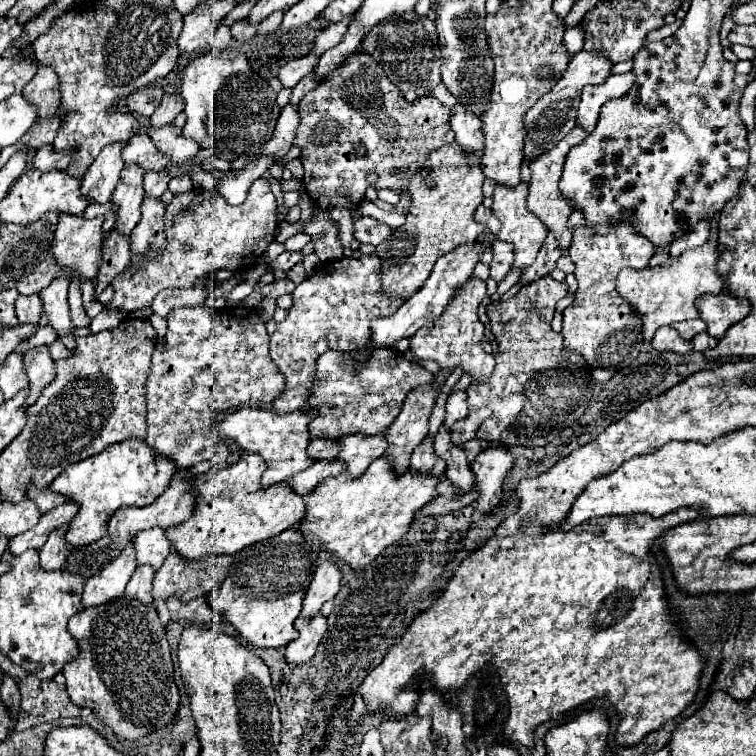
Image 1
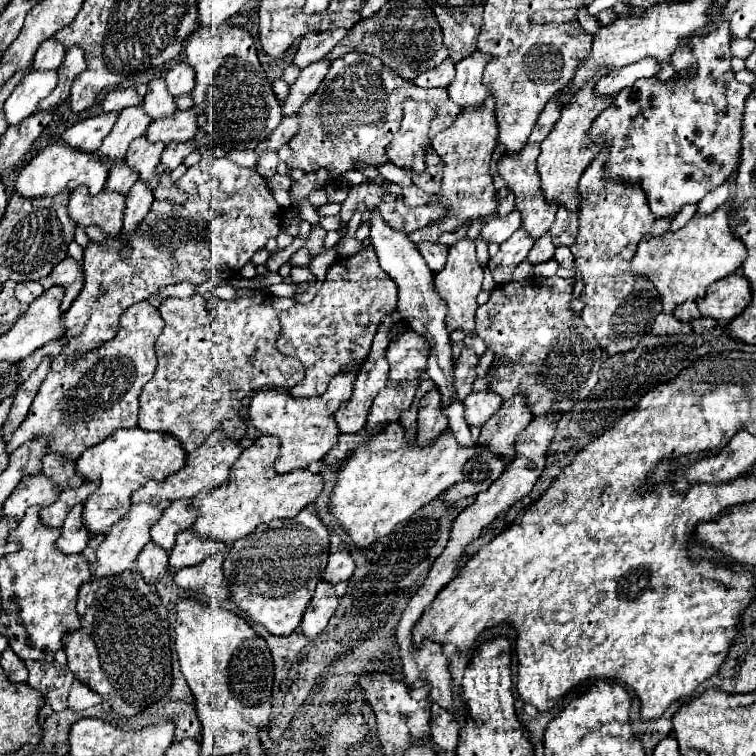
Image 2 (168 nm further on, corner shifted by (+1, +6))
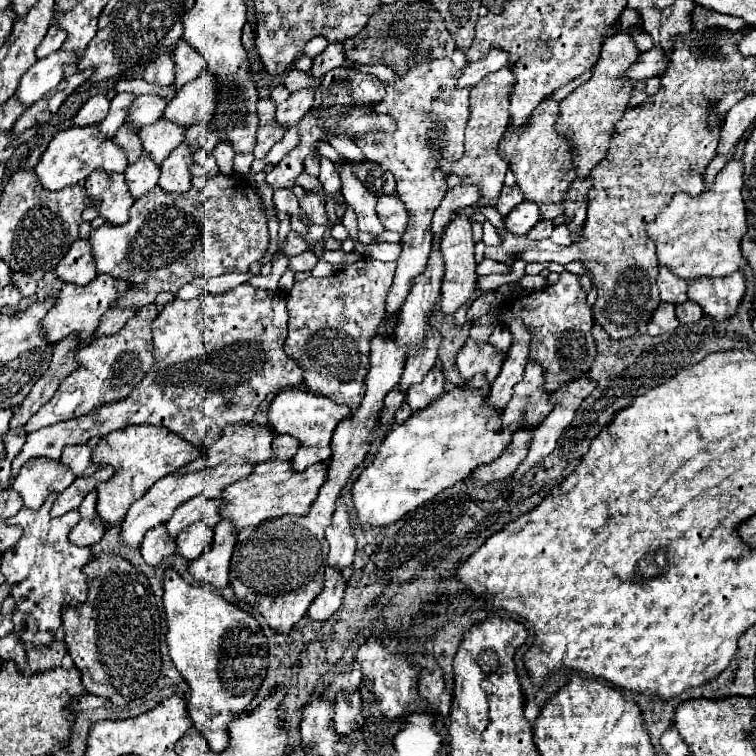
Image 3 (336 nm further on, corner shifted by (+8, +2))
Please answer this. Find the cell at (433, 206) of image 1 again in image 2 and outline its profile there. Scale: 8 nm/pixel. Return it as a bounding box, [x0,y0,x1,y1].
[409,96,499,244]

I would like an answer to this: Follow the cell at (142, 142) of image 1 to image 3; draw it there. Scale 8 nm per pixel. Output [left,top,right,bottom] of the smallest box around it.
[162,70,214,128]

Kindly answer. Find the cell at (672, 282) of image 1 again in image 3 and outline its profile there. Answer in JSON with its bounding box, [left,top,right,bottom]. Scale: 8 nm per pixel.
[646,158,746,282]

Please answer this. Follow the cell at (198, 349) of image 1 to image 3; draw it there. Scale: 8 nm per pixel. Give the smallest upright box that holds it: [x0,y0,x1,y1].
[10,282,304,482]

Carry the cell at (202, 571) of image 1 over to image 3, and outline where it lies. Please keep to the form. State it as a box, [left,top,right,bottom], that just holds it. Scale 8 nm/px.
[176,522,214,562]

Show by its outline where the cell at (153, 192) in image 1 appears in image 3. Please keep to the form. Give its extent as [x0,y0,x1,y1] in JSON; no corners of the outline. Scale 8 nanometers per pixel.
[184,122,220,152]

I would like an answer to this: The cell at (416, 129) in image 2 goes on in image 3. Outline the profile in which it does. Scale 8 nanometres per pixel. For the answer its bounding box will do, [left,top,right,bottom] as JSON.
[356,58,470,328]

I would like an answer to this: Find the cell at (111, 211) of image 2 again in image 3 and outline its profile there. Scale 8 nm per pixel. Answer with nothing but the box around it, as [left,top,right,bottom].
[84,170,134,226]

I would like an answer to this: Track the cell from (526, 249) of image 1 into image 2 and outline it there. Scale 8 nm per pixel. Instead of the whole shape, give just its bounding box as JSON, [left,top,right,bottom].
[497,144,559,240]

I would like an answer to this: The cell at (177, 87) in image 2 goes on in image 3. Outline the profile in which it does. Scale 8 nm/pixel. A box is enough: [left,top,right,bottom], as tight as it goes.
[174,40,204,90]

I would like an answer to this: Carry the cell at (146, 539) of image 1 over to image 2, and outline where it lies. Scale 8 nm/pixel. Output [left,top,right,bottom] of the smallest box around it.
[151,502,197,550]

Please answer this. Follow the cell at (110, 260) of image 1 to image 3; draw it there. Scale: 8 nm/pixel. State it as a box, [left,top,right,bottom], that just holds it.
[124,154,160,200]

